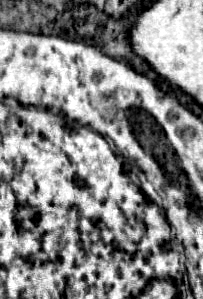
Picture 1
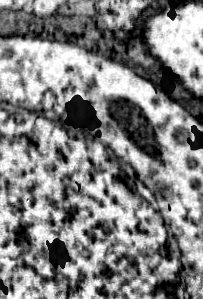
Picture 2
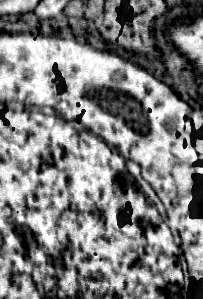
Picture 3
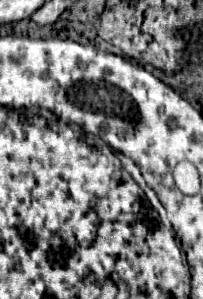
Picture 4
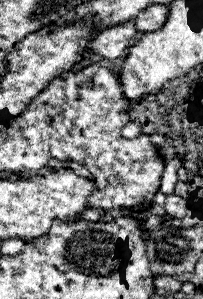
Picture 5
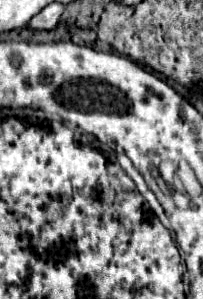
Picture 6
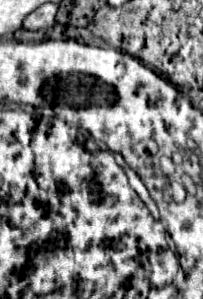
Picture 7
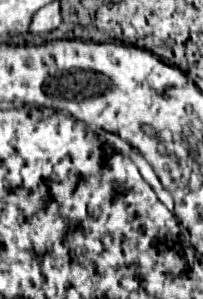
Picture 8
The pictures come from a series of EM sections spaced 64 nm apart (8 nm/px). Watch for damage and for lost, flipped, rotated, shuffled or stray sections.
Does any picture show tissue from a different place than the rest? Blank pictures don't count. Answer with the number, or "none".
5

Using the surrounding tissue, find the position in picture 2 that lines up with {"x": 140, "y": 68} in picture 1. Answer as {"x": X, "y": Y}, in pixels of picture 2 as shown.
{"x": 135, "y": 71}

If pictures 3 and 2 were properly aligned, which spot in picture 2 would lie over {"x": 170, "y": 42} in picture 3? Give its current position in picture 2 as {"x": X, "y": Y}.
{"x": 165, "y": 45}

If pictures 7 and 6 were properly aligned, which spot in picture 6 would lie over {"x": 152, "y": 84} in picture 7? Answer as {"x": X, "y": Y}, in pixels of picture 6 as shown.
{"x": 157, "y": 89}

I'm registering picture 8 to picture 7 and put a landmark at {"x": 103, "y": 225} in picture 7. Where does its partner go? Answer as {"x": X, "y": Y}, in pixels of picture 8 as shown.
{"x": 118, "y": 217}

